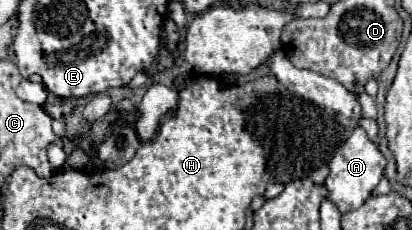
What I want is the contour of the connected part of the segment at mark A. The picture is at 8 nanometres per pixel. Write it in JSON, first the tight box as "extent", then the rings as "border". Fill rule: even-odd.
{"extent":[325,127,387,213],"border":[[[357,127],[345,143],[335,151],[333,159],[329,161],[329,177],[325,179],[325,187],[329,189],[329,199],[339,207],[341,213],[359,209],[371,195],[371,191],[377,187],[377,183],[383,177],[387,161],[377,149],[377,145],[367,137],[363,127]]]}

